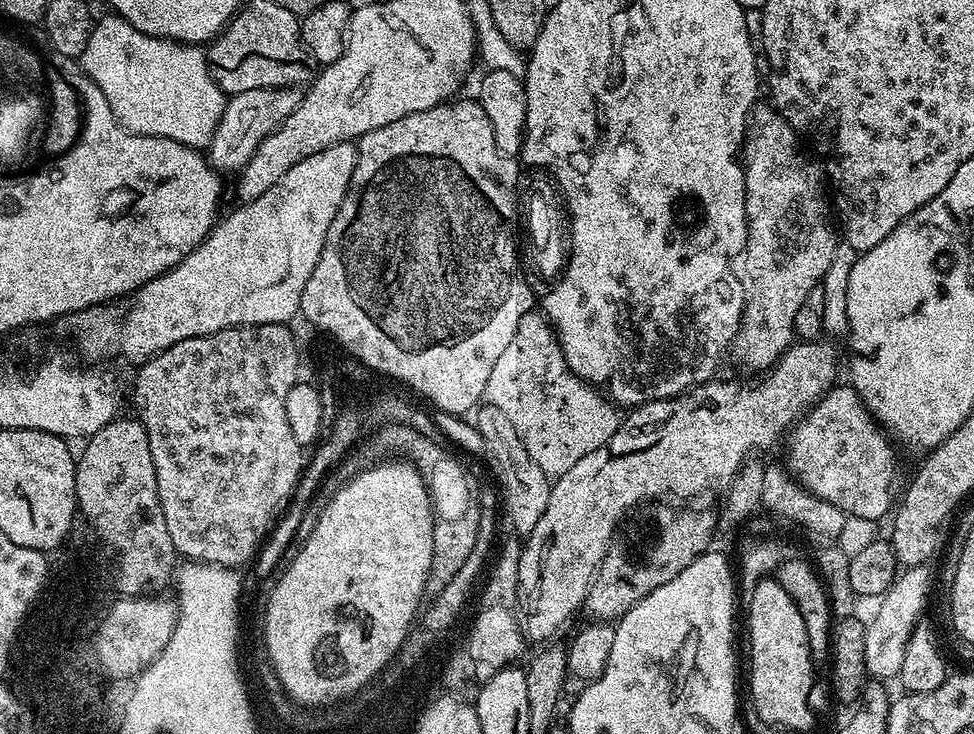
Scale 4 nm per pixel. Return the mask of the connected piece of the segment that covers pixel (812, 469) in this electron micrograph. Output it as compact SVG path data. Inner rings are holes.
M840 387L829 388L825 396L792 425L782 460L788 473L807 492L838 506L845 517L880 520L889 515L894 504L892 483L896 480L897 449L888 433L868 413L855 388Z

